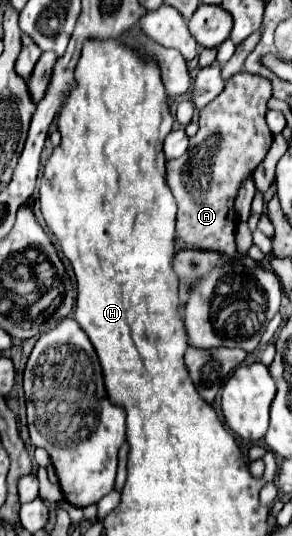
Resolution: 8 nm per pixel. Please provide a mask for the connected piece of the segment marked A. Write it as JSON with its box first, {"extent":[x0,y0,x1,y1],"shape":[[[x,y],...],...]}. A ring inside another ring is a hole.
{"extent":[167,73,273,267],"shape":[[[239,73],[225,81],[225,89],[215,97],[203,111],[199,111],[199,131],[189,141],[187,155],[167,161],[167,183],[177,199],[177,235],[191,249],[219,251],[235,261],[253,267],[253,259],[237,259],[235,247],[235,197],[243,179],[247,179],[257,165],[265,159],[273,135],[265,123],[267,99],[271,97],[271,85],[259,75]],[[209,133],[227,133],[225,143],[215,141],[215,135]],[[231,167],[245,167],[231,169]]]}

